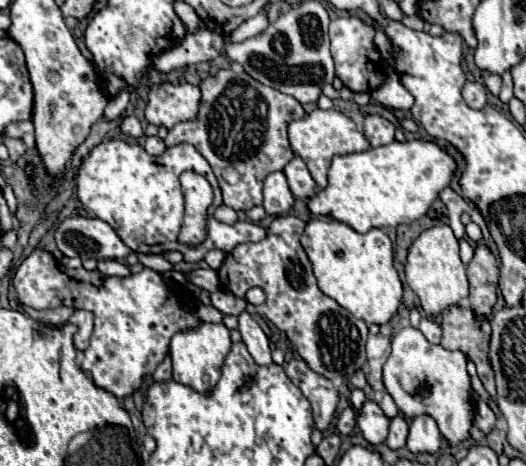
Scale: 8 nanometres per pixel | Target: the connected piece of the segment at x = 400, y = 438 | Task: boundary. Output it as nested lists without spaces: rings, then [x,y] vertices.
[[[397,415],[395,419],[391,419],[389,435],[387,435],[385,443],[389,445],[389,449],[401,449],[401,447],[405,447],[407,433],[409,433],[409,423],[401,415]]]

